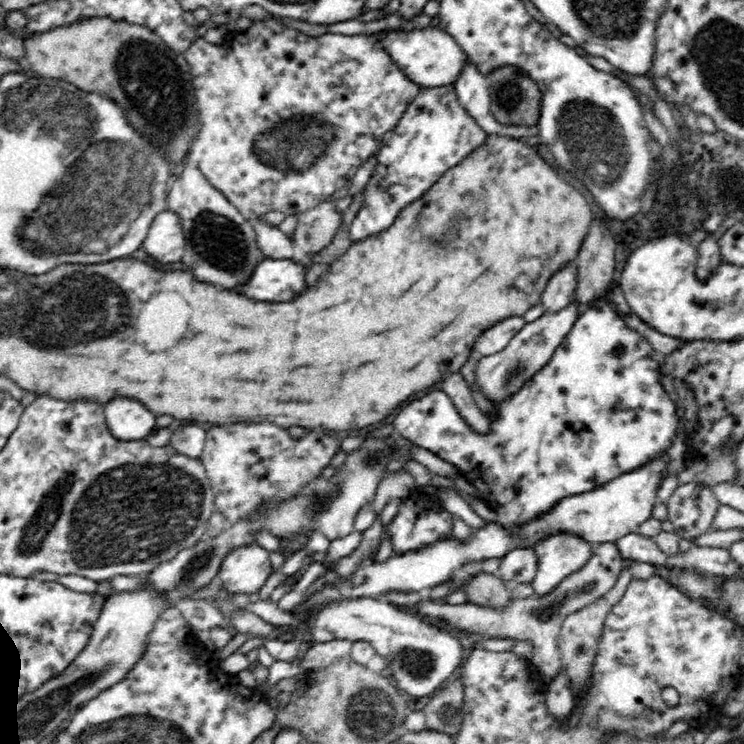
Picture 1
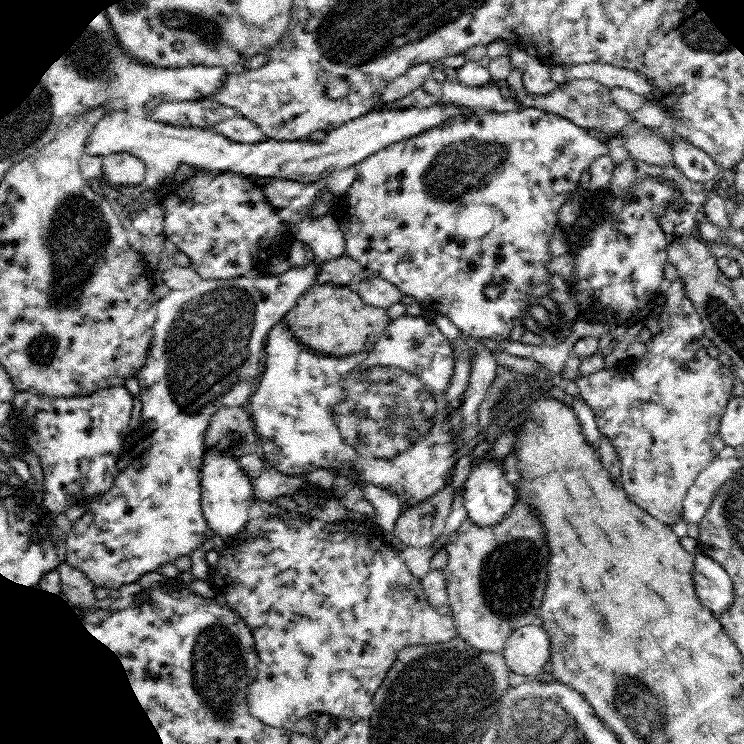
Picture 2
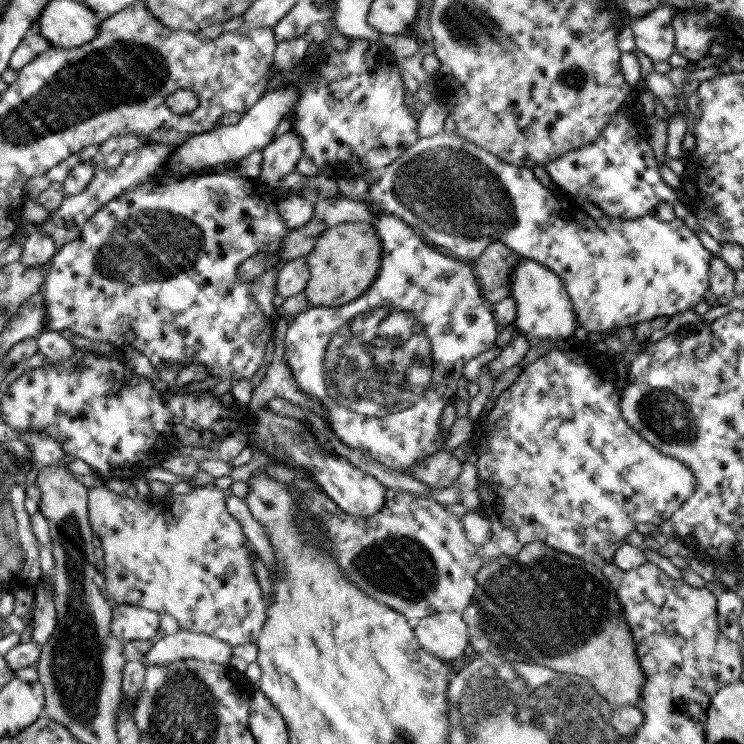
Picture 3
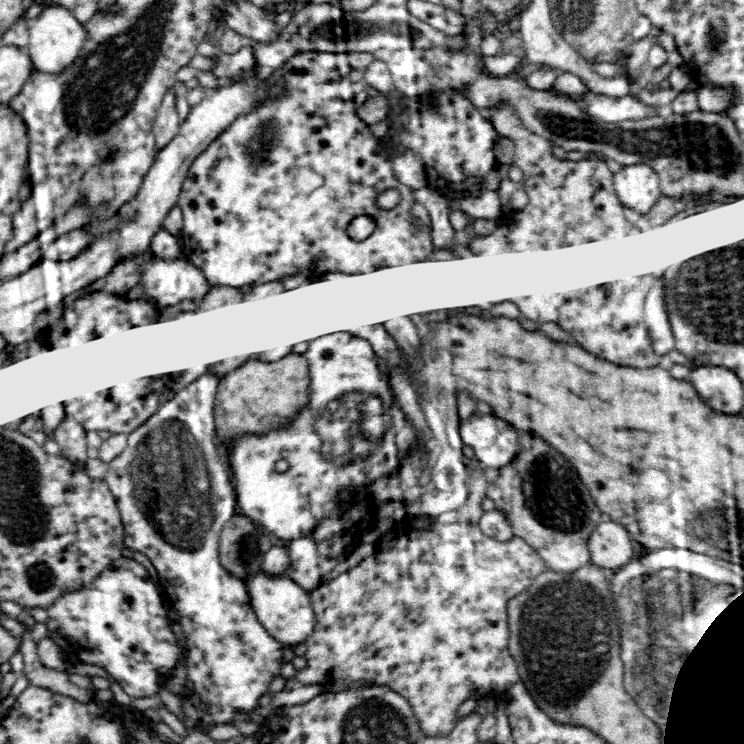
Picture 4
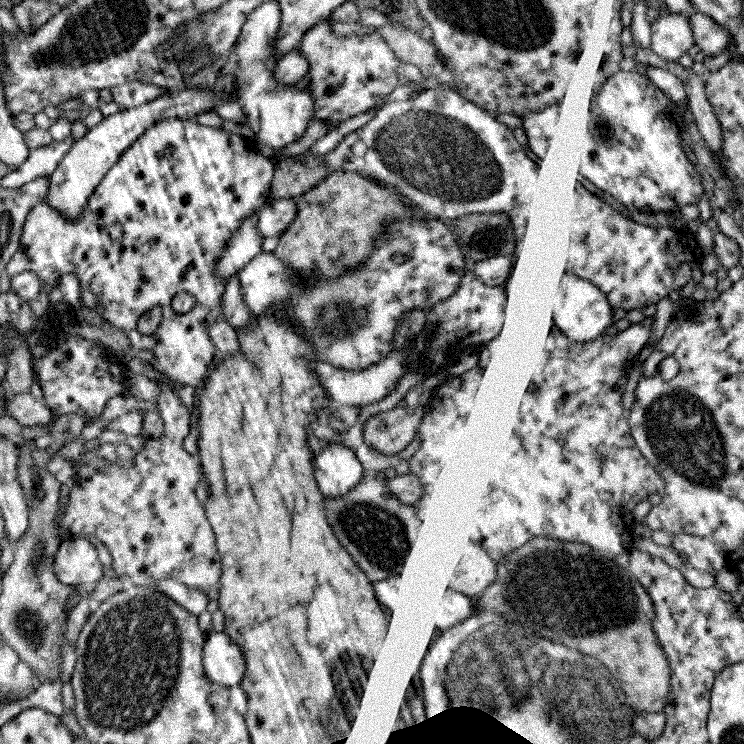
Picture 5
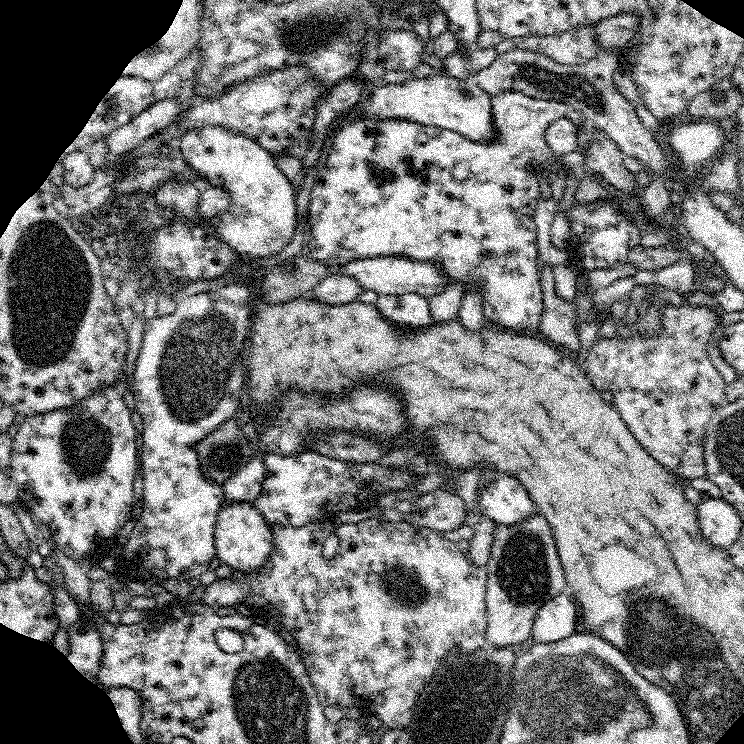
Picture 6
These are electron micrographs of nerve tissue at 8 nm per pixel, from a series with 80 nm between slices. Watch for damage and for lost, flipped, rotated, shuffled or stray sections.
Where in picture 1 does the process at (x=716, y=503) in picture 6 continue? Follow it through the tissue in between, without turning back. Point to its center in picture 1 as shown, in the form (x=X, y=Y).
(x=127, y=421)

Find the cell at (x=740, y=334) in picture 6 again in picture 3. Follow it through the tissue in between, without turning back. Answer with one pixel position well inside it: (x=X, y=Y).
(x=129, y=623)

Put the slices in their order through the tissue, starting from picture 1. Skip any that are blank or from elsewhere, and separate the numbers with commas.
1, 6, 5, 4, 2, 3

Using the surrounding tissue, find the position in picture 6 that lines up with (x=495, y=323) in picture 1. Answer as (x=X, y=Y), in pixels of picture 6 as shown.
(x=396, y=319)

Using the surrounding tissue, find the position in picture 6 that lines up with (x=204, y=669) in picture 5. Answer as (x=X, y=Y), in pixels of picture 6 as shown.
(x=743, y=512)

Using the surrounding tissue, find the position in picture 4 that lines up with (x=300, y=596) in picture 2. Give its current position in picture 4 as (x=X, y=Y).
(x=393, y=622)

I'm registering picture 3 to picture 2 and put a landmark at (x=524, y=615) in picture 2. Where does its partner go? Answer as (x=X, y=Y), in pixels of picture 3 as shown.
(x=423, y=606)

